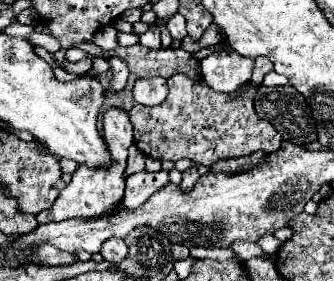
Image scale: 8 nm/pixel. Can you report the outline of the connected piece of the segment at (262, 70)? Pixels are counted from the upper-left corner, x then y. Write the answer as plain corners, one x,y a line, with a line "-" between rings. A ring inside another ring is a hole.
257,57
255,59
255,77
251,79
251,85
261,85
261,81
263,81
263,77
269,73
269,71
273,71
273,63
269,61
269,59
265,59
265,57

